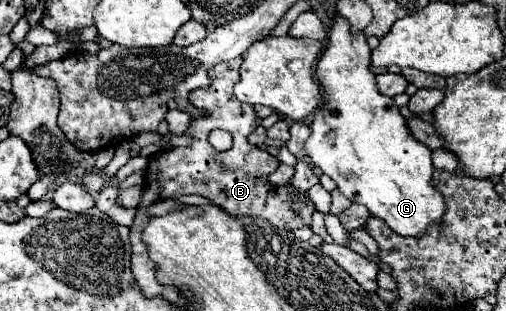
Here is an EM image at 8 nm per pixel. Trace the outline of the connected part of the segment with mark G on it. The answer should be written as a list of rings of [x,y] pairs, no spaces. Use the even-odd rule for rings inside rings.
[[[342,16],[334,20],[328,46],[316,66],[316,78],[324,90],[324,96],[322,104],[314,112],[314,122],[310,126],[312,134],[306,142],[306,154],[326,176],[330,176],[338,184],[338,190],[350,202],[366,206],[370,214],[384,220],[392,232],[414,238],[426,234],[428,226],[438,222],[446,208],[442,194],[438,194],[438,190],[432,186],[432,152],[422,142],[410,136],[406,120],[402,118],[394,100],[378,92],[374,72],[370,70],[370,46],[366,42],[366,36],[350,34],[350,26]]]

